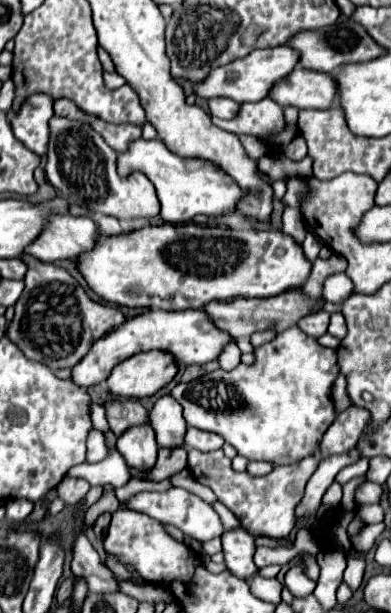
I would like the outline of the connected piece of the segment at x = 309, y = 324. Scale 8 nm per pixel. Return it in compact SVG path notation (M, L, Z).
M325 310L299 320L299 328L313 338L319 338L319 336L327 334L327 326L329 326L329 312L325 312Z

